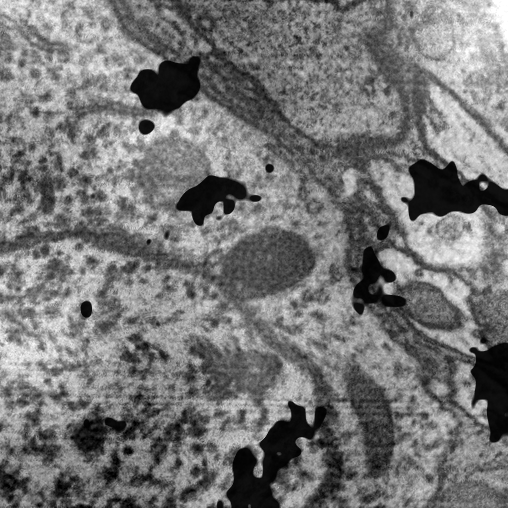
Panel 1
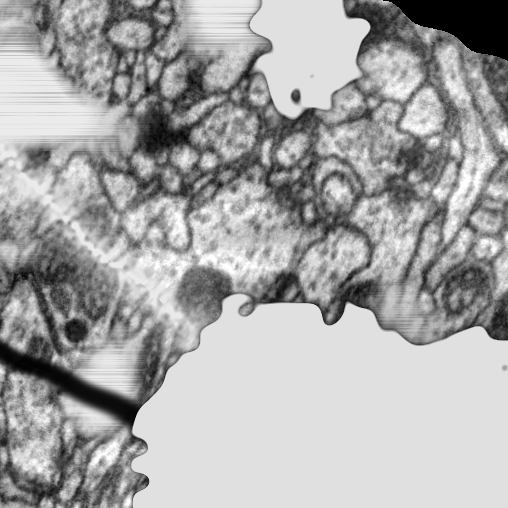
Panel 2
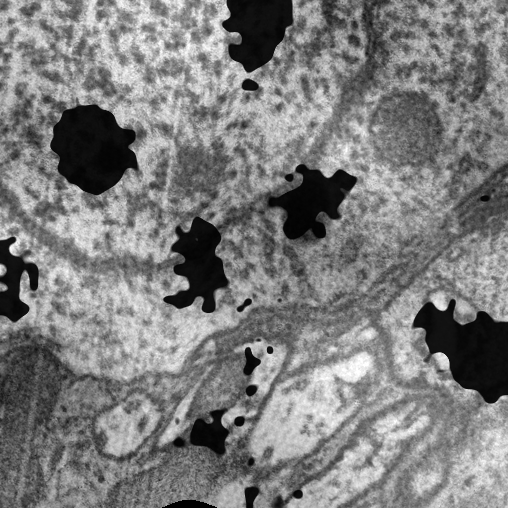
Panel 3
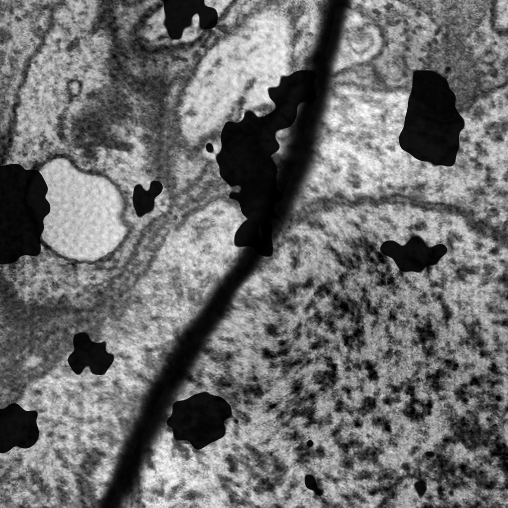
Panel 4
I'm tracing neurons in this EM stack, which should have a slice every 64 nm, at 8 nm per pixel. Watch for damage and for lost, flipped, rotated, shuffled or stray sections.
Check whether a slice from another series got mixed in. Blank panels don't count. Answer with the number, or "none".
2

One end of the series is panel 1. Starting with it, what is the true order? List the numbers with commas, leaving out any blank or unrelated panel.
1, 3, 4

